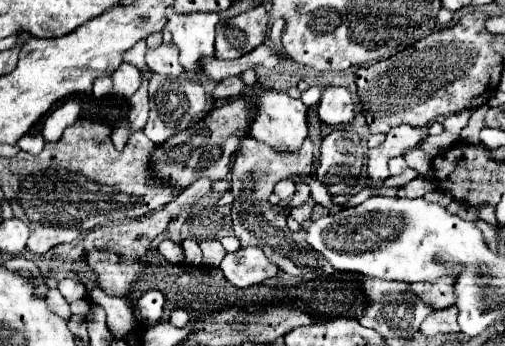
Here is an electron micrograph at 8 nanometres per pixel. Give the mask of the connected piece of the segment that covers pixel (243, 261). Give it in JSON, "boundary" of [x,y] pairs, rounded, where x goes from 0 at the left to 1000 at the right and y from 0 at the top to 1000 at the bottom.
{"boundary":[[[475,714],[463,731],[448,731],[436,783],[467,829],[495,829],[547,795],[550,772],[527,749],[511,714]]]}

